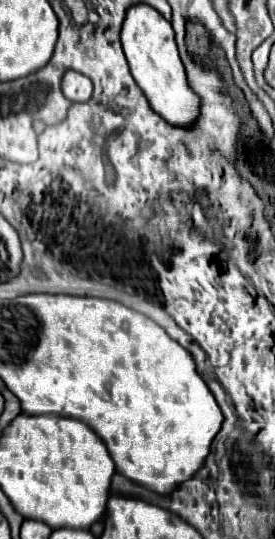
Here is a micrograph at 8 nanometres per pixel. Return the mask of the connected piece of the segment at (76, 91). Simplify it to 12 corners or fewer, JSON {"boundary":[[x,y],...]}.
{"boundary":[[66,72],[62,92],[70,102],[92,98],[92,82],[80,72]]}

